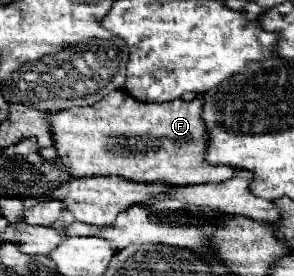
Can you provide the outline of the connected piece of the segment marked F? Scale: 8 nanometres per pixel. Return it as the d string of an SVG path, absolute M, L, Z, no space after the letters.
M119 89L115 93L109 93L103 101L87 107L75 107L67 111L57 111L51 117L51 127L55 133L55 147L57 147L57 163L63 165L73 173L73 177L123 177L131 181L141 183L155 183L163 181L169 185L197 185L197 183L221 183L227 179L233 179L237 169L229 165L211 165L205 159L207 147L209 147L209 133L207 125L201 117L203 103L199 99L193 99L189 103L185 101L169 101L167 105L155 105L155 103L141 103L135 101L127 91Z

